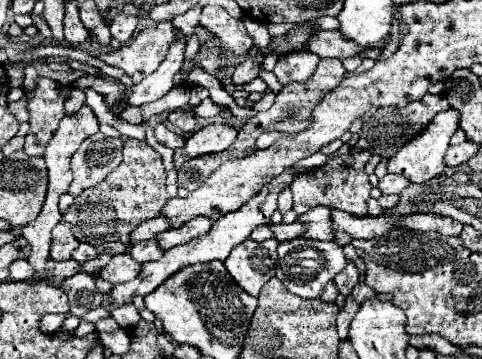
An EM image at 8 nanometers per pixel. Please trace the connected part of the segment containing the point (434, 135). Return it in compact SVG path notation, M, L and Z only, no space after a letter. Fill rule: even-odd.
M446 110L446 112L440 112L434 122L428 126L428 130L424 130L420 136L412 138L410 142L406 142L390 160L388 160L388 172L394 172L394 174L402 174L406 176L410 182L416 182L416 184L424 184L432 178L438 178L446 166L444 166L444 154L446 154L446 148L448 148L448 142L452 138L452 134L458 130L458 114L456 110Z

